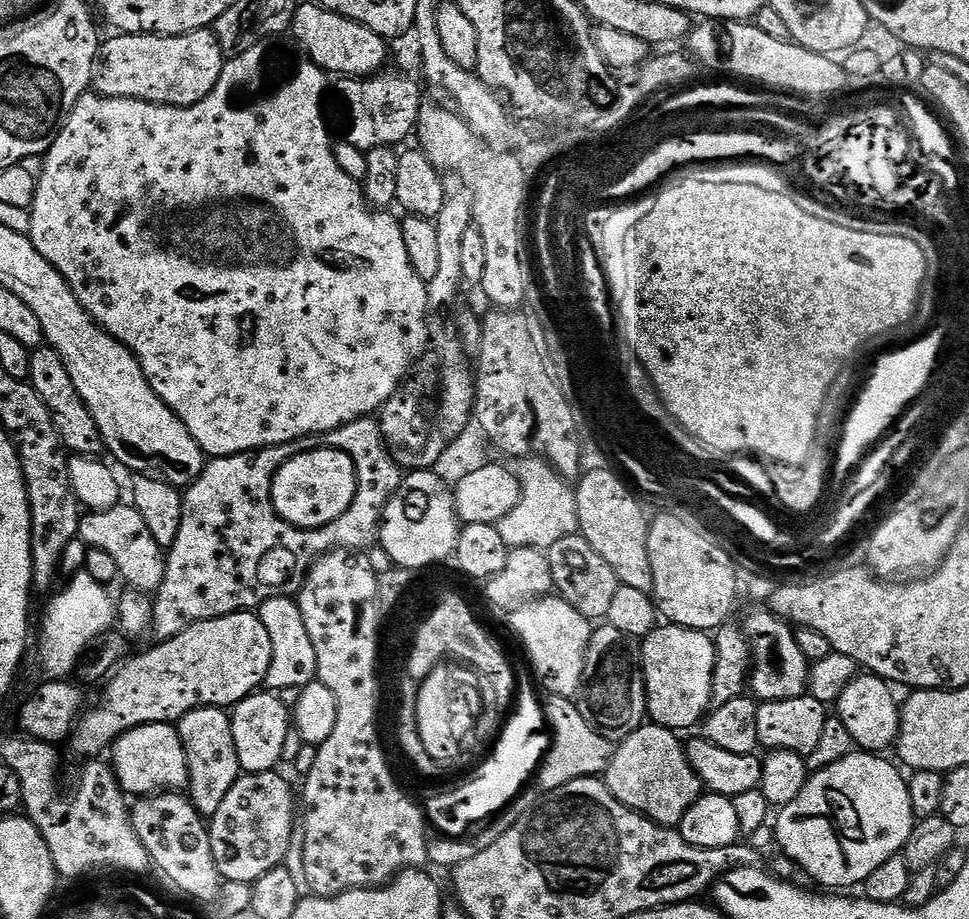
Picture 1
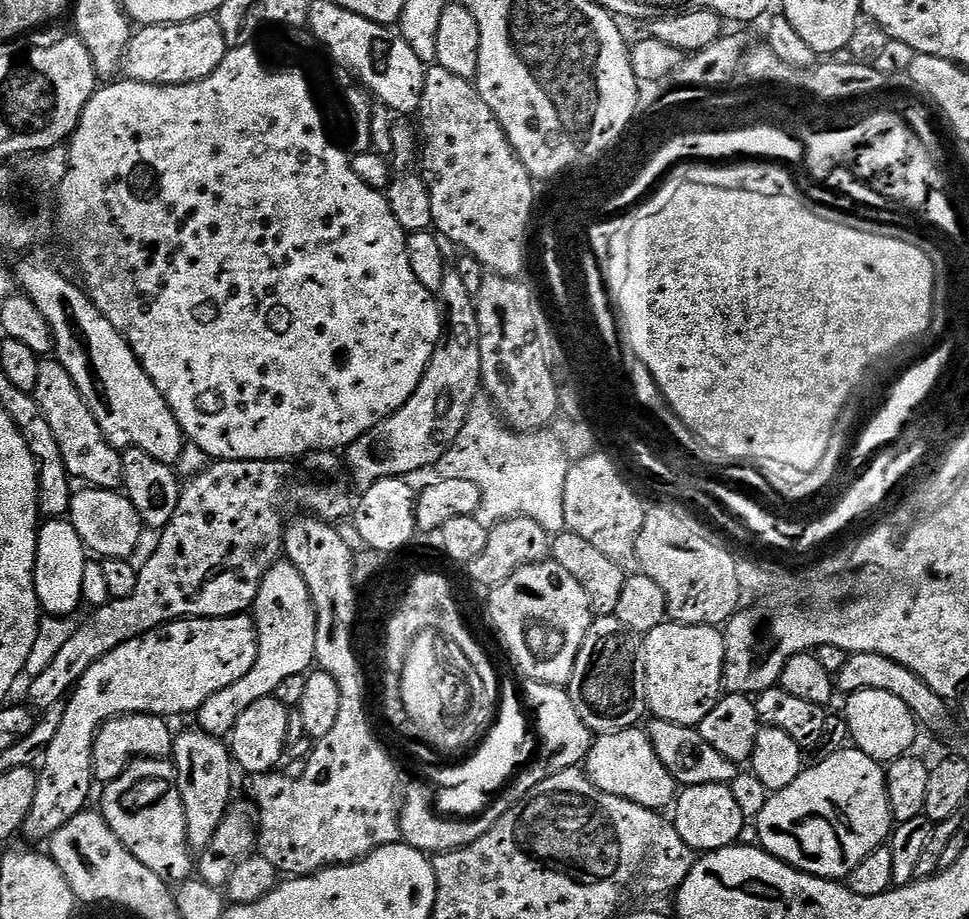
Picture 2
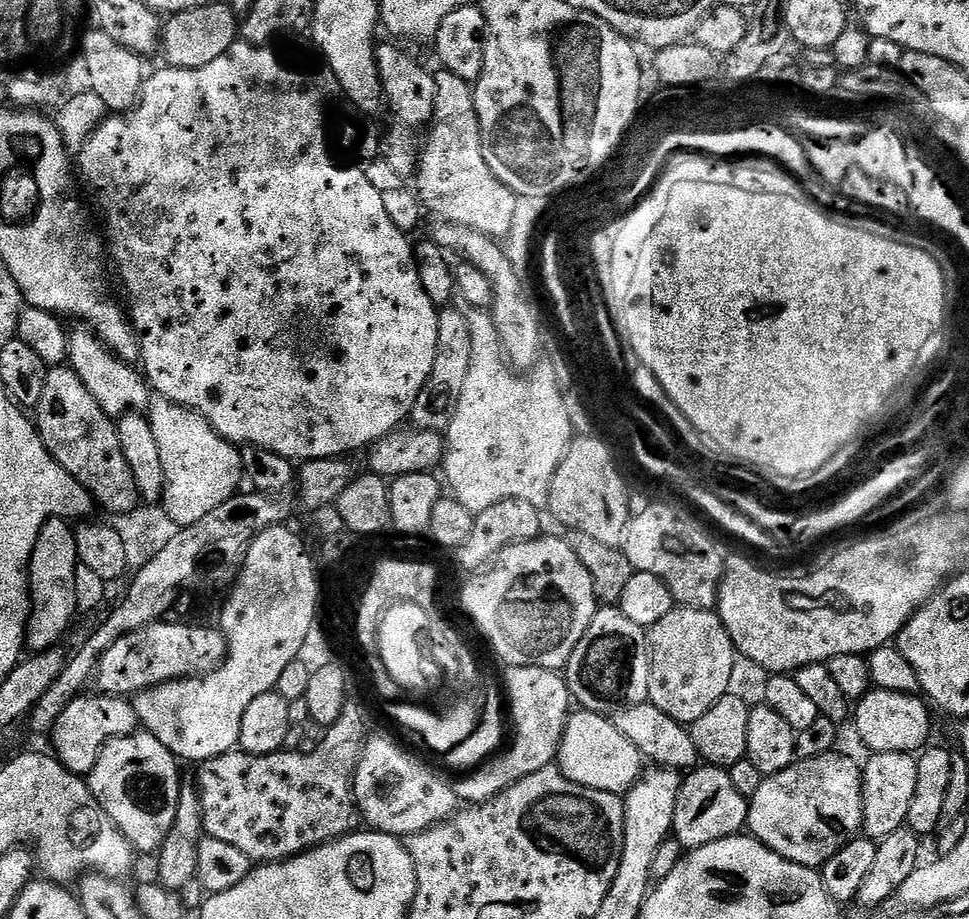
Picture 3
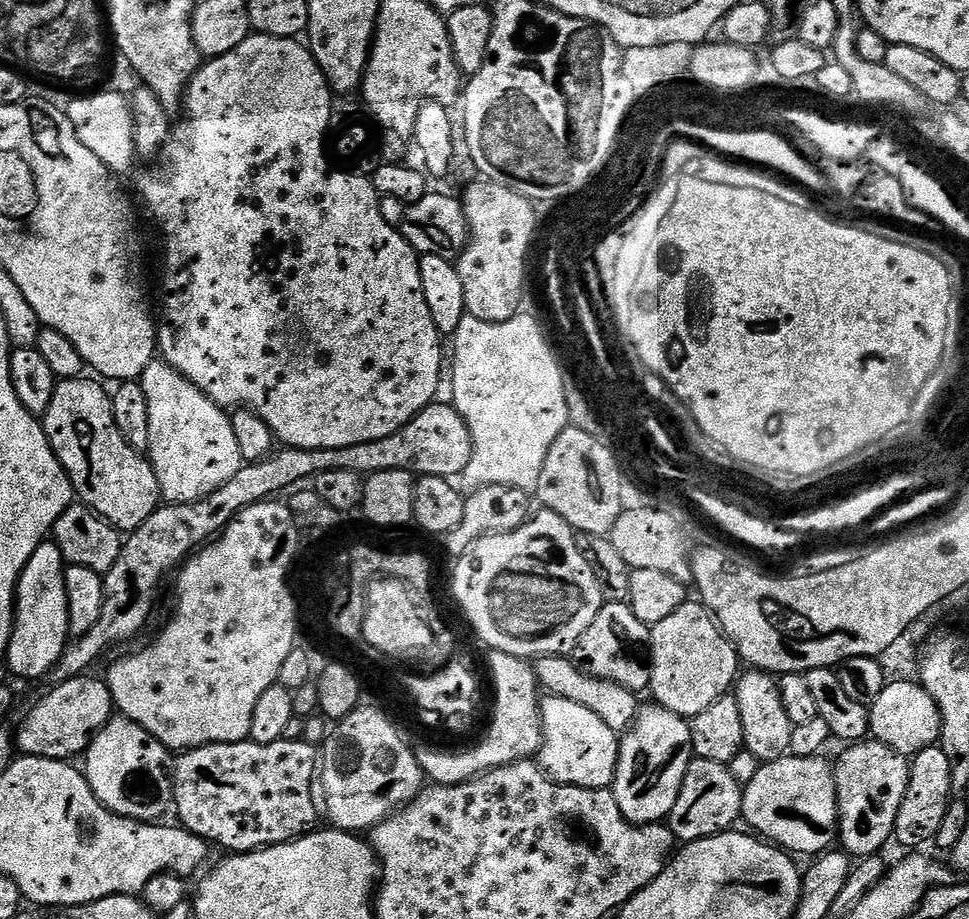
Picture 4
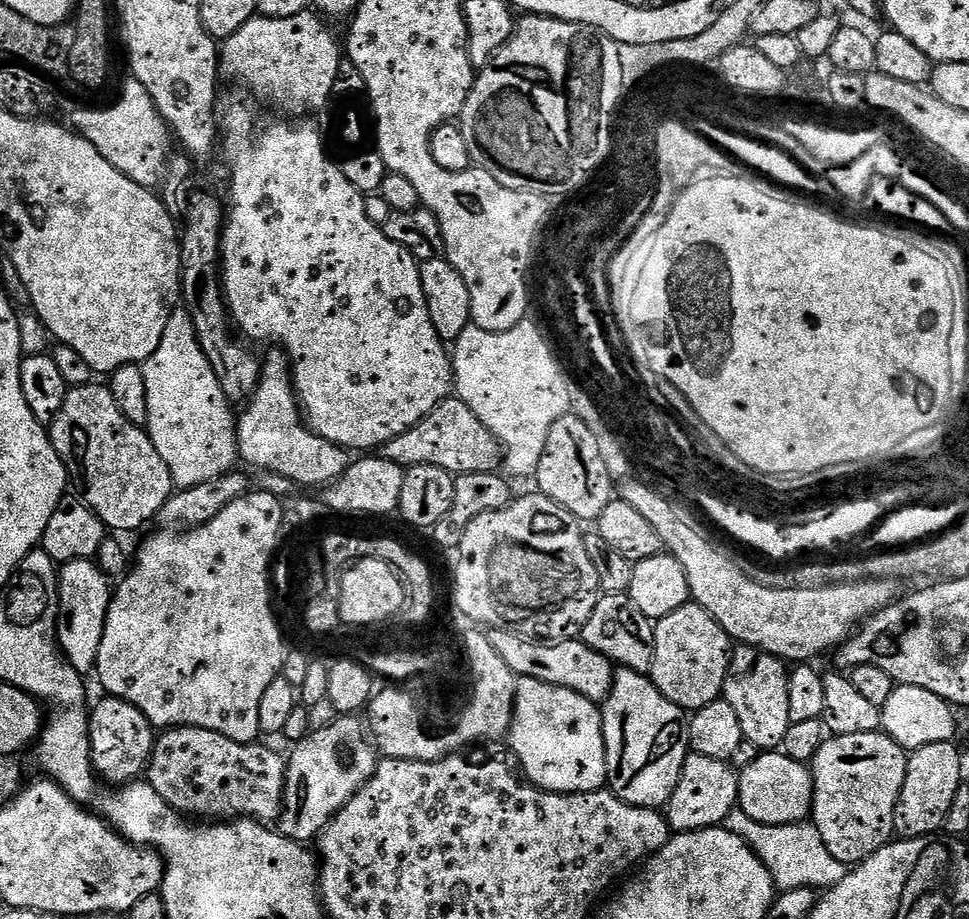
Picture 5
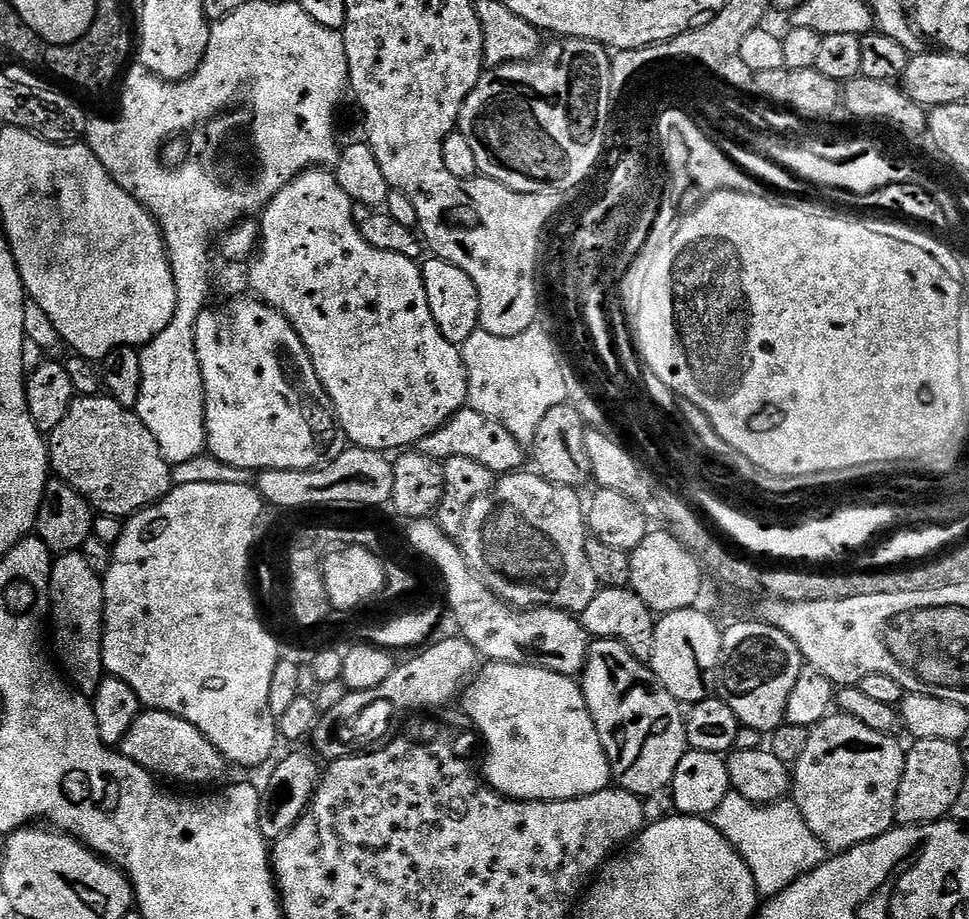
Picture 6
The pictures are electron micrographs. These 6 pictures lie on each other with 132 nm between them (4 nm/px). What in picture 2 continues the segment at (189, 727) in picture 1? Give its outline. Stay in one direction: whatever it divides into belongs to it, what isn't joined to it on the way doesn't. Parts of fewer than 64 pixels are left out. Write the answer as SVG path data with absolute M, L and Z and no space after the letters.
M193 730L193 732L184 732L181 736L179 733L173 739L170 759L176 765L178 794L182 798L182 810L186 814L188 846L193 853L199 854L206 850L206 846L210 846L210 838L214 838L222 818L233 803L232 754L229 745L221 737Z

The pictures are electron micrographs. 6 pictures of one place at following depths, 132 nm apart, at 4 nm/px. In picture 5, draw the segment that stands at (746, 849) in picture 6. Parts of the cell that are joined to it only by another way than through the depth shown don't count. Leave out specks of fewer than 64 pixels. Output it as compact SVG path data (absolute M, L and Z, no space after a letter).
M734 810L724 819L723 827L738 834L756 851L756 857L767 866L780 892L789 892L795 888L827 890L842 882L842 878L850 871L849 865L838 862L830 850L826 850L826 842L822 842L822 834L818 834L815 824L801 822L798 824L763 824L754 822L750 814Z

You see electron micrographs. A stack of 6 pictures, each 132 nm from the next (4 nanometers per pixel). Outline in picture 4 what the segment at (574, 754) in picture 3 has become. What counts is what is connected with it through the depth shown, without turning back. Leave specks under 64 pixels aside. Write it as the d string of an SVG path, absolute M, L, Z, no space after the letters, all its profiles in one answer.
M545 695L540 701L540 721L544 727L544 739L538 753L538 763L558 784L569 784L579 788L611 789L616 777L616 767L620 757L620 736L598 714L586 710L586 706L578 706L578 702L570 702L566 698Z

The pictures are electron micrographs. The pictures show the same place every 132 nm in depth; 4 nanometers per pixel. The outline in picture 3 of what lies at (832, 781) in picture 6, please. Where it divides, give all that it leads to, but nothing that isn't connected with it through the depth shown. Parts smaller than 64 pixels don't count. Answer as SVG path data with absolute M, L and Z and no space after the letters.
M878 752L871 757L872 761L862 768L864 778L864 827L863 835L869 840L882 841L894 830L905 827L910 814L910 804L914 802L914 792L918 790L917 757L910 752Z

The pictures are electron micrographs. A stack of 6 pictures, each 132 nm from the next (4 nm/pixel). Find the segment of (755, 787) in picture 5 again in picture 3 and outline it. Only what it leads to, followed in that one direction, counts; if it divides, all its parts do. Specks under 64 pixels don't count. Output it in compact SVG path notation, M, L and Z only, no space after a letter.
M836 755L797 760L786 770L763 777L756 793L750 796L747 831L782 858L807 868L823 869L824 864L834 858L834 854L841 852L861 835L864 827L864 778L861 765L856 765L848 756Z

